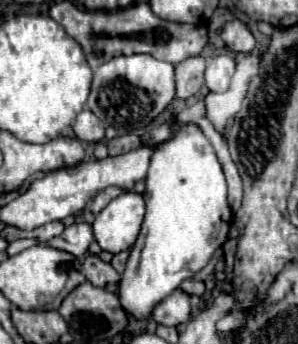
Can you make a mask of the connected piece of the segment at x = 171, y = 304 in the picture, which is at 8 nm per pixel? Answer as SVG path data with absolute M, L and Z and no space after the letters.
M176 289L172 295L168 295L164 301L160 301L154 307L152 317L156 323L168 325L168 327L178 327L182 323L188 323L190 321L190 295L184 293L182 289Z

